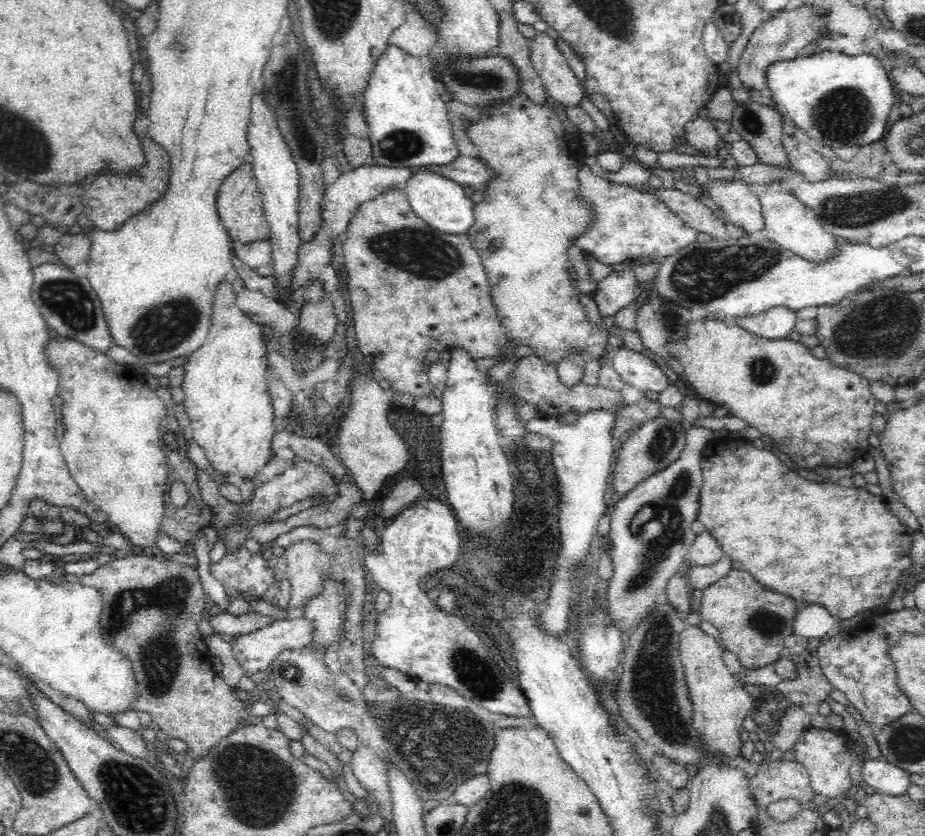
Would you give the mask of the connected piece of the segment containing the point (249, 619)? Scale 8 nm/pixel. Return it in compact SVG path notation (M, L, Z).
M224 611L217 616L212 616L210 625L220 636L236 637L269 626L270 621L268 616L260 615L257 612L232 615Z

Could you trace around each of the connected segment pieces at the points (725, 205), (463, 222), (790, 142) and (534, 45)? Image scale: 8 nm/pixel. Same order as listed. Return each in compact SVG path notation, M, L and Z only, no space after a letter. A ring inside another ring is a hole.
M744 181L704 183L704 192L724 210L728 221L742 229L745 236L765 235L766 224L759 197L750 192Z
M434 171L414 172L405 188L410 208L425 224L449 235L466 233L474 223L473 202L466 197L463 186Z
M784 135L782 143L786 149L786 155L790 158L792 170L802 173L808 182L822 182L826 179L832 179L833 172L830 162L826 161L817 150L808 143L800 144L796 138L790 135Z
M540 33L529 41L529 58L546 90L557 106L579 106L586 97L581 80L574 74L554 39Z

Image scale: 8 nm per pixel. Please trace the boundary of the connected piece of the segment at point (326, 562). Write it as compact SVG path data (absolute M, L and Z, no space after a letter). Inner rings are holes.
M302 541L285 546L288 561L287 579L292 585L289 608L301 607L304 602L318 595L323 586L323 576L331 572L332 555L324 553L318 543Z

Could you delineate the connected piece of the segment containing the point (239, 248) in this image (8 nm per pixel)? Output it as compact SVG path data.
M268 240L252 241L251 243L240 243L232 241L233 253L247 267L263 277L272 277L272 254Z

